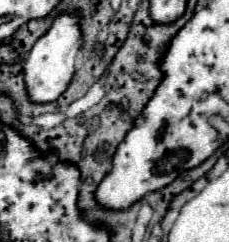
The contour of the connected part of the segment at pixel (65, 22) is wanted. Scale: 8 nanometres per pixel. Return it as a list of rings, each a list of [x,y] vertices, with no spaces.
[[[57,16],[51,30],[35,42],[27,60],[23,62],[23,80],[33,104],[55,102],[69,86],[75,72],[75,54],[81,50],[81,28],[71,16]]]

